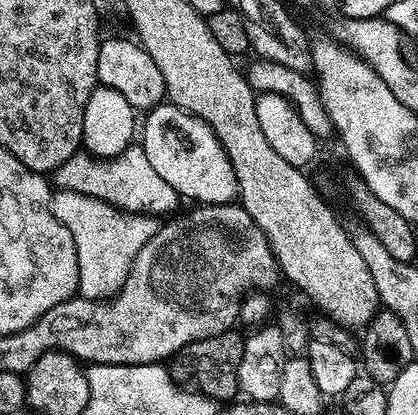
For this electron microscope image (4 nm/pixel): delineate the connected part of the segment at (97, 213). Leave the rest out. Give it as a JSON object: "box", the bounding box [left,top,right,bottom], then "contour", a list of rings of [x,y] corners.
{"box":[51,189,156,299],"contour":[[[58,189],[51,192],[51,208],[53,217],[73,233],[73,245],[77,245],[78,294],[84,299],[112,298],[125,285],[129,269],[137,253],[141,253],[141,245],[153,237],[156,216],[125,211],[85,193]]]}

